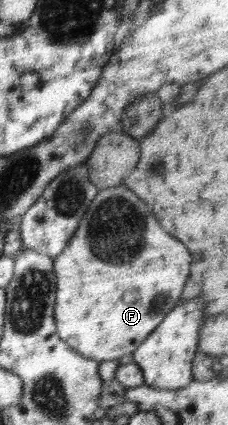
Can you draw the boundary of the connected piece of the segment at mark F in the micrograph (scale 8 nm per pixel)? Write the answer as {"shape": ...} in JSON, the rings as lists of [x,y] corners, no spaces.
{"shape":[[[124,184],[117,187],[108,187],[94,197],[88,209],[84,213],[80,225],[76,229],[74,235],[69,240],[66,248],[53,258],[54,272],[57,276],[57,295],[54,305],[54,318],[57,320],[57,333],[60,340],[64,340],[70,348],[74,349],[86,358],[92,358],[98,362],[104,360],[120,360],[126,354],[133,354],[138,345],[162,322],[163,318],[178,304],[180,296],[182,296],[182,288],[186,284],[186,278],[190,274],[190,254],[184,248],[182,242],[178,242],[176,238],[172,238],[164,228],[158,226],[156,218],[152,216],[152,212],[148,212],[146,204],[136,198],[128,188],[124,188]]]}

